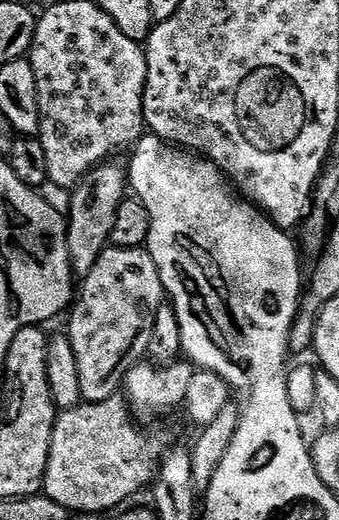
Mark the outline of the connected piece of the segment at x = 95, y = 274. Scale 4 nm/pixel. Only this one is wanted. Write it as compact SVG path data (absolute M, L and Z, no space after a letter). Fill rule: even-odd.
M147 247L105 248L98 262L94 262L94 270L83 277L81 284L84 285L81 288L79 285L78 295L67 313L66 335L78 362L82 401L97 404L117 395L128 371L145 359L156 311L165 299L164 287Z

